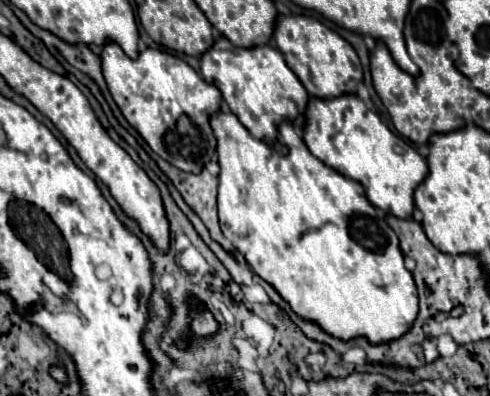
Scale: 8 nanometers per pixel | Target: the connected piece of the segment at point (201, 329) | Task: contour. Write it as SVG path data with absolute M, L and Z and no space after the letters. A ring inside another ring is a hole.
M192 301L192 333L194 337L206 337L218 329L218 323L208 311L198 311L198 303Z

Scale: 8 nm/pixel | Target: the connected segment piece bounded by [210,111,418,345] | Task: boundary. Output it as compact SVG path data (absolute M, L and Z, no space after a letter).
M218 111L216 115L210 117L210 127L214 131L216 137L216 153L218 153L218 165L220 165L220 183L218 183L218 217L220 217L220 225L222 225L222 233L226 235L226 239L246 257L248 265L254 269L256 275L260 275L262 279L266 279L282 297L284 301L290 303L292 311L296 311L300 317L310 319L314 323L318 323L324 331L328 331L330 335L348 341L354 337L368 337L370 343L384 343L384 341L392 341L398 339L400 335L404 335L410 327L412 321L418 315L418 293L416 293L416 285L412 279L412 273L404 267L404 257L398 245L398 237L396 233L390 229L390 225L384 219L384 211L380 211L378 207L374 207L366 195L364 195L364 187L350 179L344 177L342 173L334 171L332 167L324 165L320 159L312 157L312 153L308 153L308 147L304 145L298 129L290 123L290 121L282 121L278 127L278 141L266 141L266 139L256 139L250 135L250 131L238 121L238 117L234 113L224 113Z

